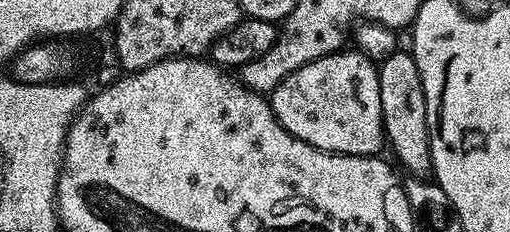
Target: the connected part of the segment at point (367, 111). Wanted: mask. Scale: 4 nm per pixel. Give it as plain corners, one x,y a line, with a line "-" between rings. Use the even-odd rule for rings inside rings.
357,48
329,53
292,71
292,75
269,94
268,100
276,120
296,139
312,147
326,153
351,153
357,157
372,157
383,152
378,65

